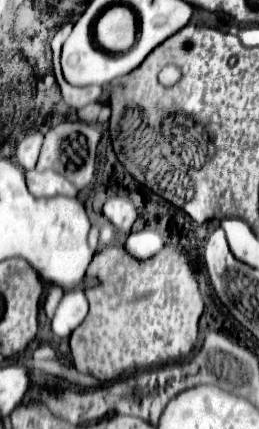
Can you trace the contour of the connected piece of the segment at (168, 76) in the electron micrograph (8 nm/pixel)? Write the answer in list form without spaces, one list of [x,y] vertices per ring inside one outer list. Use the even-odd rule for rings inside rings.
[[[166,65],[166,67],[160,71],[160,75],[158,75],[160,83],[166,85],[166,87],[176,85],[176,83],[180,81],[180,77],[182,77],[182,71],[180,71],[178,65]]]

